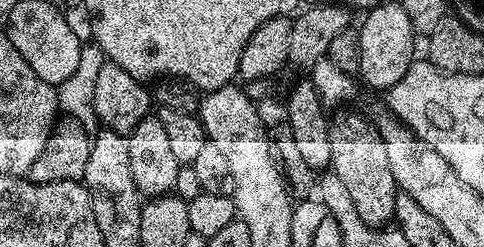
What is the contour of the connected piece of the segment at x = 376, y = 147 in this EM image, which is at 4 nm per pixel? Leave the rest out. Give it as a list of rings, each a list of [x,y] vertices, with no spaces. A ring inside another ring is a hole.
[[[339,110],[329,120],[329,142],[333,146],[330,171],[345,182],[345,190],[357,209],[357,218],[370,228],[382,229],[390,225],[395,218],[397,194],[401,191],[393,178],[389,166],[389,150],[382,134],[374,123],[355,112]],[[388,223],[388,224],[387,224]]]

